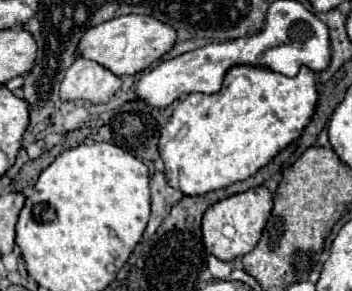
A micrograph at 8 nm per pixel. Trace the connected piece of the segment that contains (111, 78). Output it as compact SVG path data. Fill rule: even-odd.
M78 56L62 80L60 96L62 100L88 100L102 104L110 100L120 86L120 76L114 76L108 68L94 64L94 60Z

